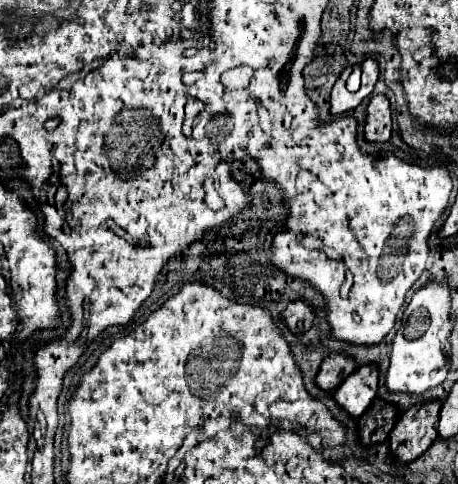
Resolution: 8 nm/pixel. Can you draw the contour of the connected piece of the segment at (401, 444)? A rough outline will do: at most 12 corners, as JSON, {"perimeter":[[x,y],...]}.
{"perimeter":[[440,402],[412,406],[388,440],[400,464],[422,456],[438,438]]}

